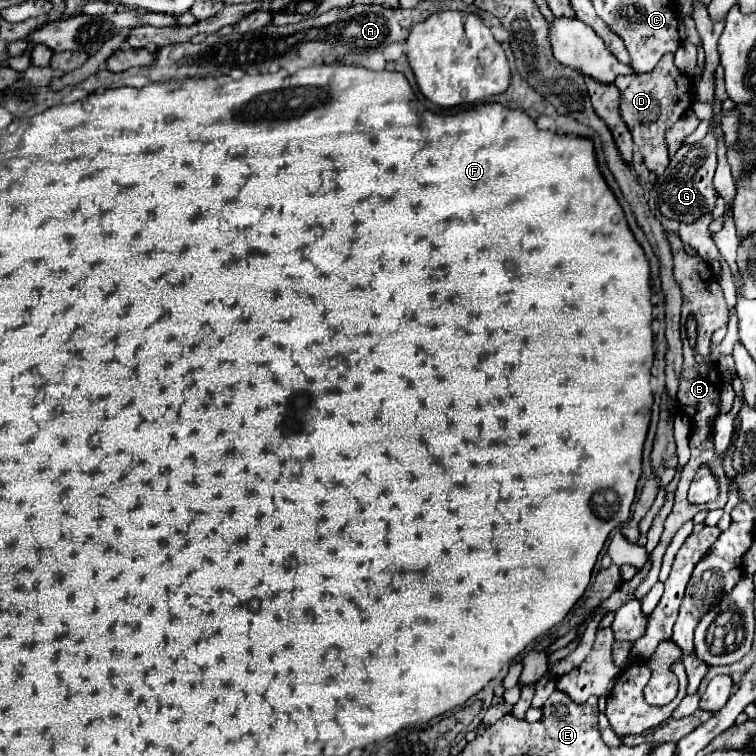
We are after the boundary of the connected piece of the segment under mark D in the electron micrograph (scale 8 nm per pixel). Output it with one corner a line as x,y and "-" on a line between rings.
663,56
663,60
659,60
655,70
651,70
649,74
619,76
619,80
615,80
615,86
621,92
621,104
619,104
621,118
627,124
647,170
655,172
655,180
659,180
669,164
665,130
671,128
689,110
693,102
693,84
673,64
673,56

